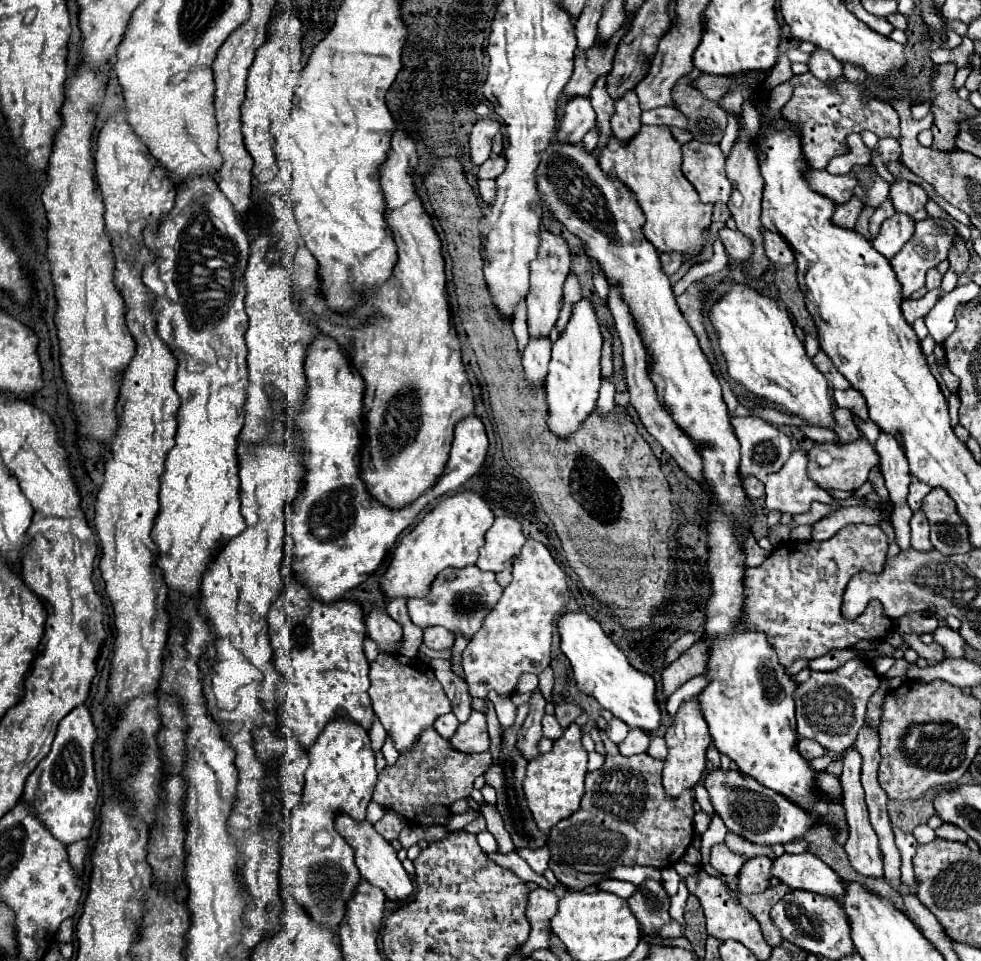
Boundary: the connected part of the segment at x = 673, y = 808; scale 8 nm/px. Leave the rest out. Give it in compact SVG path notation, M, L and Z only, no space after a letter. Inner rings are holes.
M602 735L602 741L606 745L606 761L602 769L588 771L586 793L580 811L576 811L576 815L570 815L568 819L562 819L548 833L546 845L550 847L550 859L554 863L576 867L576 871L582 873L608 873L618 865L650 865L656 869L672 867L682 859L682 855L694 841L694 793L686 791L678 799L670 799L664 793L660 781L662 761L652 759L648 753L624 757L608 737Z

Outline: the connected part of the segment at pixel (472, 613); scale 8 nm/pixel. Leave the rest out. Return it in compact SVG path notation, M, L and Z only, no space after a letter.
M476 565L456 569L456 577L452 581L446 581L446 575L454 573L454 569L444 569L436 579L432 581L430 593L424 599L408 599L408 613L414 625L420 629L426 629L428 625L442 625L452 633L460 633L466 639L472 639L472 635L482 627L484 615L498 603L502 595L502 587L496 583L494 573L480 571Z

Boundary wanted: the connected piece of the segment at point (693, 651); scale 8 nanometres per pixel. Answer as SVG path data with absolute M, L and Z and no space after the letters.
M704 639L696 641L686 653L682 653L674 663L670 663L668 669L664 669L662 683L664 683L664 695L666 697L670 697L690 677L704 673L704 667L706 667L704 663L708 657L708 645L710 643Z

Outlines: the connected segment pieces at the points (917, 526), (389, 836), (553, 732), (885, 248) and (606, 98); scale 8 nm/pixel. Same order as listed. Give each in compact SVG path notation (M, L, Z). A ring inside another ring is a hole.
M914 513L912 521L910 521L910 527L912 527L912 547L916 551L932 551L932 543L928 539L928 519L924 517L924 513Z
M388 809L388 811L384 813L384 817L374 825L374 829L376 829L386 841L394 841L394 839L398 839L398 833L404 829L406 823L408 823L408 821L406 821L400 813Z
M546 715L542 719L542 729L544 729L544 737L548 737L552 741L556 741L558 737L562 737L562 729L560 729L558 721L554 719L554 715Z
M894 213L882 223L880 235L872 241L872 245L886 259L892 259L904 247L904 243L910 239L912 233L914 233L914 219L904 213Z
M602 75L594 87L592 87L592 93L590 93L590 99L592 99L592 107L596 111L596 123L600 127L600 143L598 147L594 149L594 155L598 157L598 151L600 147L606 145L606 139L612 135L612 129L610 129L610 117L614 113L614 99L608 95L608 87L606 87L606 77L608 75Z

